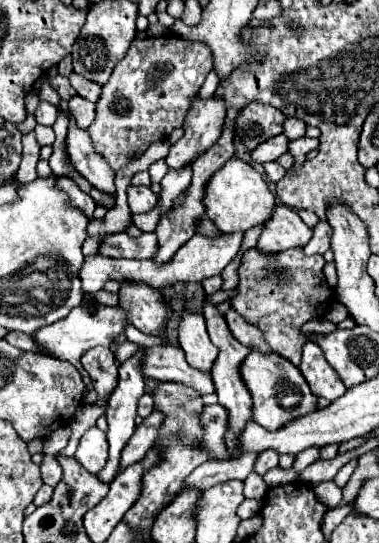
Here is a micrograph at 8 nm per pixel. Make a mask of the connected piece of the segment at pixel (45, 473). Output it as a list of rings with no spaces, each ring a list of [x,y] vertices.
[[[44,456],[42,458],[42,464],[40,464],[40,472],[42,472],[42,480],[44,484],[48,486],[56,486],[60,482],[60,476],[62,476],[62,470],[56,462],[54,456]]]

